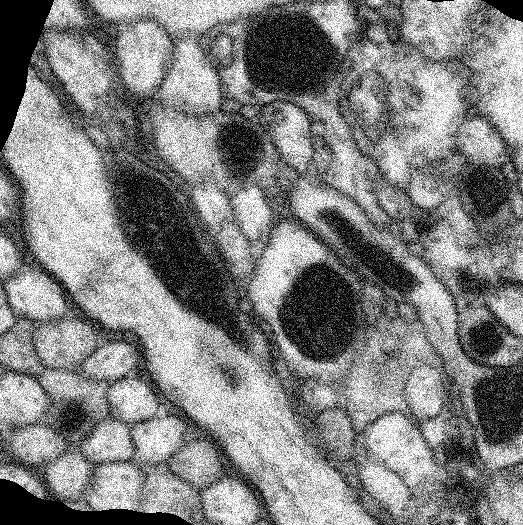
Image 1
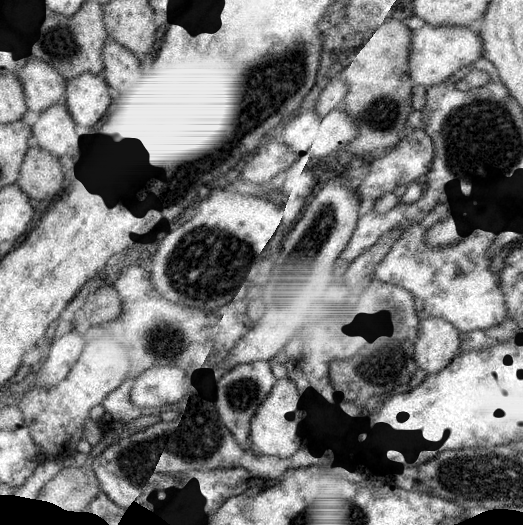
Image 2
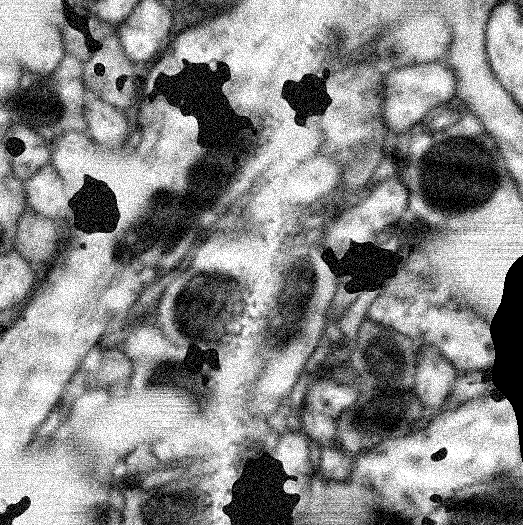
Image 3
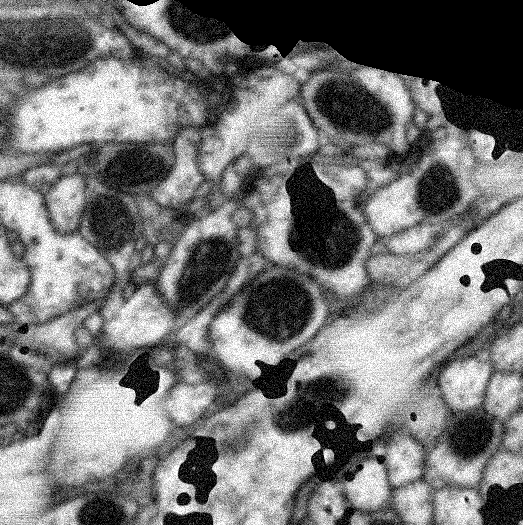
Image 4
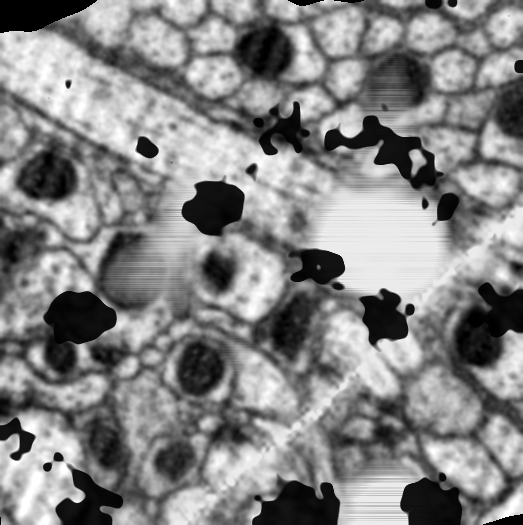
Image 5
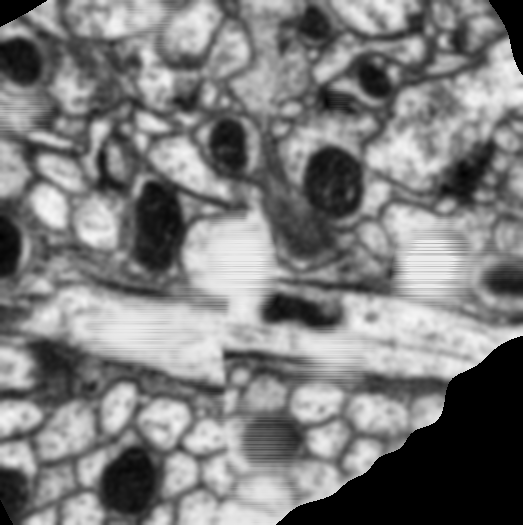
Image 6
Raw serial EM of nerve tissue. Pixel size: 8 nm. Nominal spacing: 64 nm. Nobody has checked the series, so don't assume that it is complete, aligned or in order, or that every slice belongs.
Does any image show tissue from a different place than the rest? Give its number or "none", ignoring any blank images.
none

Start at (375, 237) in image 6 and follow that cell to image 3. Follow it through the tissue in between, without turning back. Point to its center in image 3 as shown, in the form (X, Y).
(87, 411)

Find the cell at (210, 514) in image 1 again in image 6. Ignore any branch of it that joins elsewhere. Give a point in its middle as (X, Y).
(313, 400)

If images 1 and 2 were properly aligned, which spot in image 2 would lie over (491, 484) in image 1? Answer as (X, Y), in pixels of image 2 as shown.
(77, 468)

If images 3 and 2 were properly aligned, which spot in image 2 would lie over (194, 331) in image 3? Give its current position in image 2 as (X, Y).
(189, 283)

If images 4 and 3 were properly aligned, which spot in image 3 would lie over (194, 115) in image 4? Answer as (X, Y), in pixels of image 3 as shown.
(333, 481)

